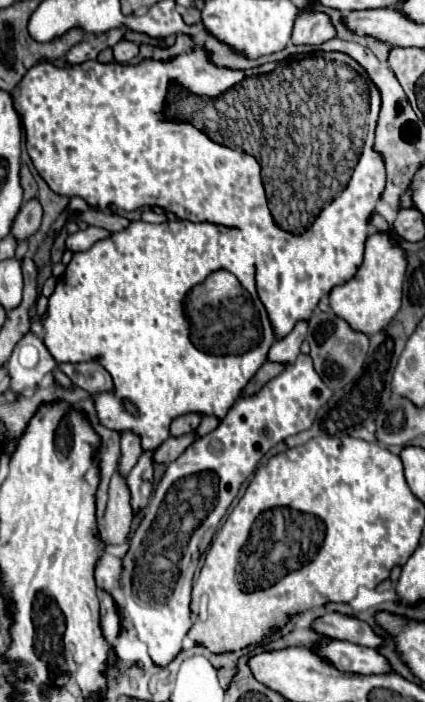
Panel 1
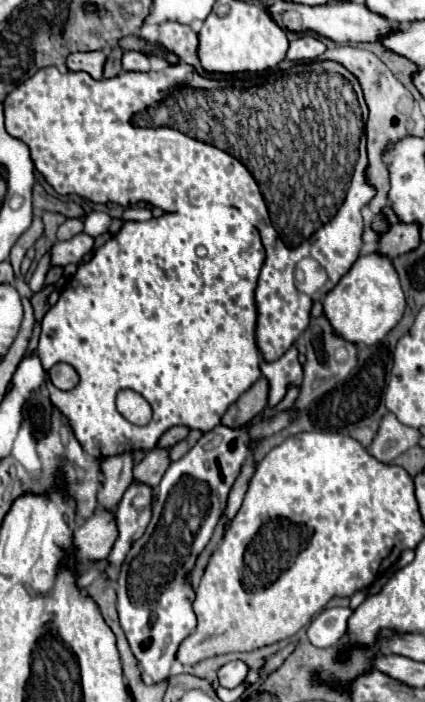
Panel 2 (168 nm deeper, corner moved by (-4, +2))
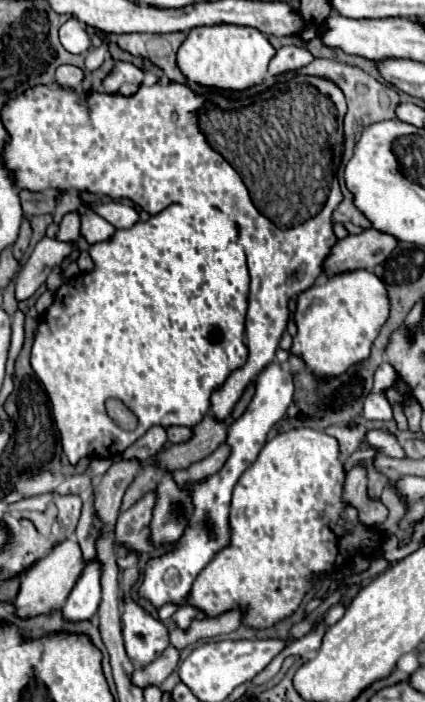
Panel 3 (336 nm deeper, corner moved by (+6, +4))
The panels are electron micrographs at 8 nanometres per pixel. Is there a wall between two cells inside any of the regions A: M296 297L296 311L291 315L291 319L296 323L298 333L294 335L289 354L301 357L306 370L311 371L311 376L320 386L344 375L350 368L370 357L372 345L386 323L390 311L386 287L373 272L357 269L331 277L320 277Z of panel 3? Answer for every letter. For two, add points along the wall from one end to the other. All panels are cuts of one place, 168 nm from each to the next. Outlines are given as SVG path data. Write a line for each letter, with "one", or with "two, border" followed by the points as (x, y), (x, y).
A: one

